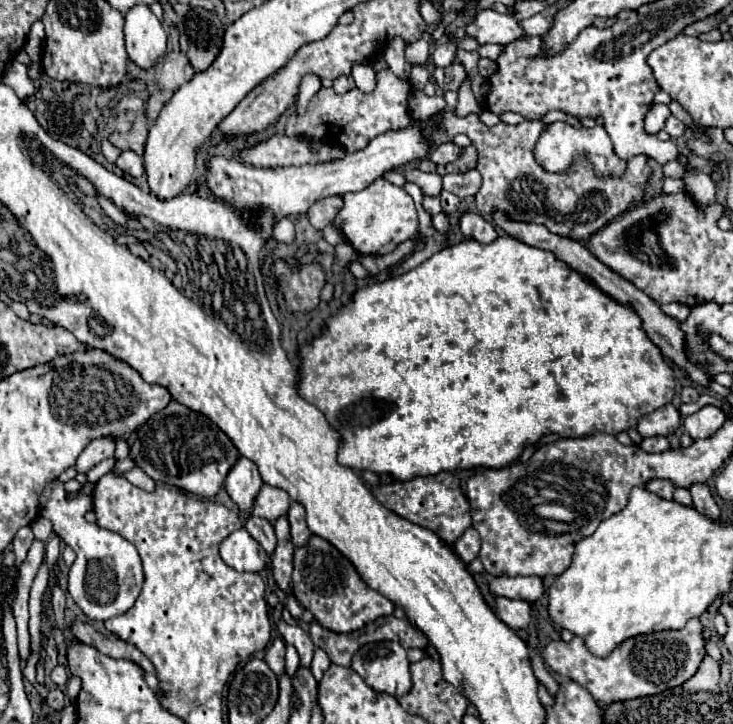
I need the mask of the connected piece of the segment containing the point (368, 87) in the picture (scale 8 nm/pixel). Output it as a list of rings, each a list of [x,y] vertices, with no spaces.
[[[356,64],[352,68],[352,78],[354,78],[358,90],[362,90],[362,92],[372,92],[376,88],[376,72],[370,64],[366,64],[366,66]]]

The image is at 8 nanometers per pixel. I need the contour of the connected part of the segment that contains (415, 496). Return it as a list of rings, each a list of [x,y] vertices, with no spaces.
[[[438,472],[432,476],[416,476],[406,482],[372,486],[372,492],[378,498],[378,502],[382,502],[388,510],[396,512],[398,516],[410,522],[434,530],[448,544],[454,544],[462,536],[462,532],[472,524],[470,504],[466,502],[460,490],[458,478],[454,478],[450,472]]]

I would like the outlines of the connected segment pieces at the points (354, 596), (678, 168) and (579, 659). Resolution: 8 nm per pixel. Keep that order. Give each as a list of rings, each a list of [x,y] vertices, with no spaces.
[[[310,536],[308,544],[296,548],[294,552],[294,572],[292,572],[292,592],[296,600],[314,614],[316,622],[332,632],[348,634],[350,630],[362,628],[366,622],[382,614],[392,614],[394,604],[368,588],[358,576],[356,568],[324,538]]]
[[[672,160],[672,162],[666,162],[664,166],[662,166],[662,172],[664,172],[664,176],[668,178],[683,178],[683,167],[676,161]]]
[[[692,618],[682,630],[664,630],[632,636],[618,644],[606,658],[594,656],[580,636],[574,636],[570,642],[552,640],[544,648],[542,656],[554,672],[578,682],[594,696],[596,702],[602,704],[650,696],[684,684],[696,674],[702,658],[706,656],[704,644],[706,640],[702,632],[702,622],[698,618]]]

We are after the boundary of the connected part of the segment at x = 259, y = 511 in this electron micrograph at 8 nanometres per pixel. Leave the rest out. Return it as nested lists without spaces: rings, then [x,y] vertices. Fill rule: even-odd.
[[[264,484],[254,498],[252,514],[262,516],[270,522],[276,522],[282,514],[288,512],[288,508],[290,508],[290,496],[282,488],[274,488],[274,486]]]

